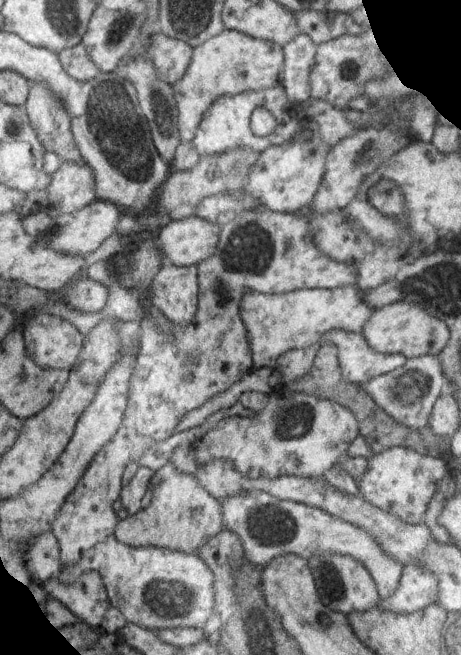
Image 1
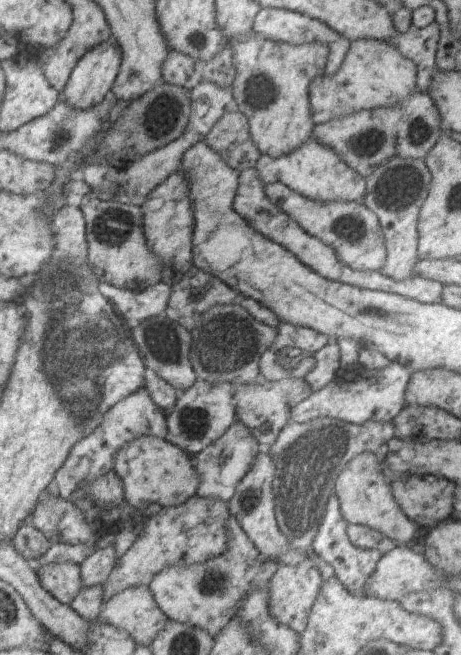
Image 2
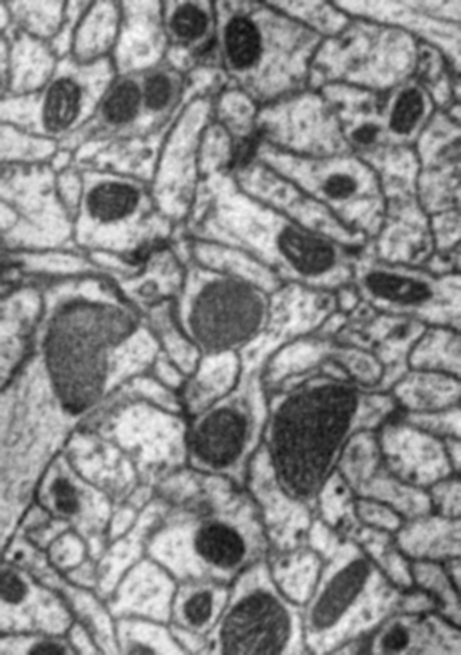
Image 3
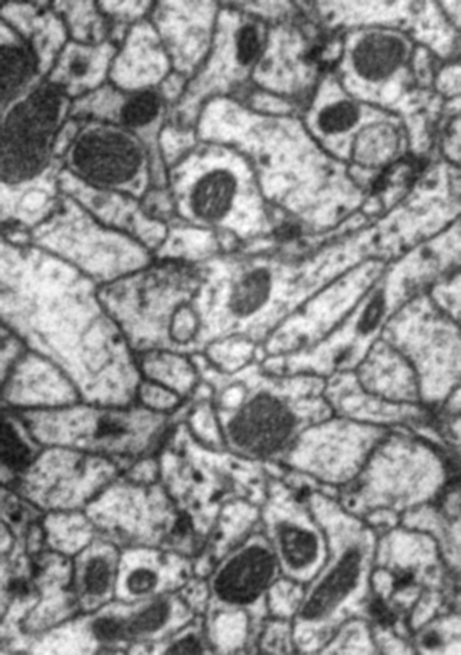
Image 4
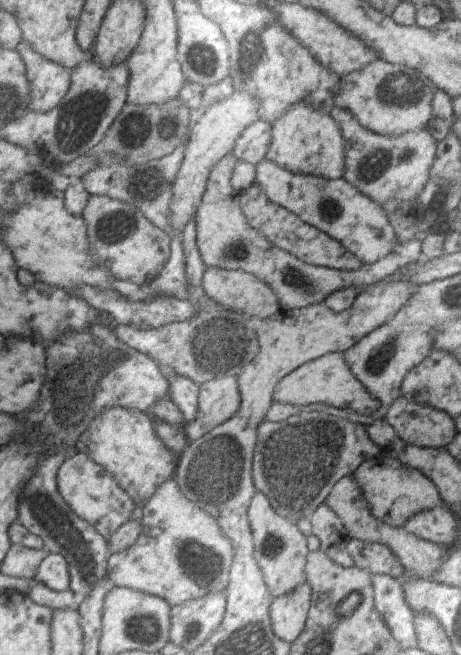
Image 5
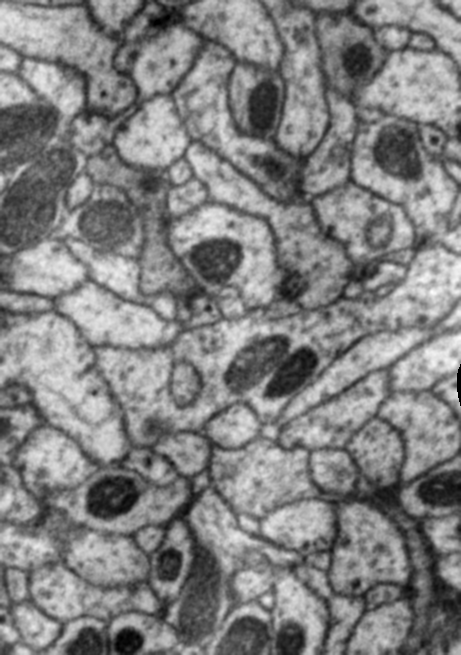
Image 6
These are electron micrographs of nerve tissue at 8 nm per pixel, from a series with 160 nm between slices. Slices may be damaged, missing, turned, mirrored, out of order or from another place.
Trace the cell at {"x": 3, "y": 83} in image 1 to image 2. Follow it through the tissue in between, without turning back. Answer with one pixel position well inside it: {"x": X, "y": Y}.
{"x": 294, "y": 589}

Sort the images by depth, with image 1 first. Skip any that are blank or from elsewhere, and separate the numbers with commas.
1, 6, 4, 5, 3, 2

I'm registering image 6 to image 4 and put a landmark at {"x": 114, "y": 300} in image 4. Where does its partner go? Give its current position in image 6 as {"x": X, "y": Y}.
{"x": 114, "y": 369}

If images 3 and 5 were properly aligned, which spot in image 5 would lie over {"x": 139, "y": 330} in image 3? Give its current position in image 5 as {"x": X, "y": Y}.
{"x": 138, "y": 357}

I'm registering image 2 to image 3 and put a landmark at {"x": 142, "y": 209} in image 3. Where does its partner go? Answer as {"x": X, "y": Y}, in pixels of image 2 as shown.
{"x": 144, "y": 236}

